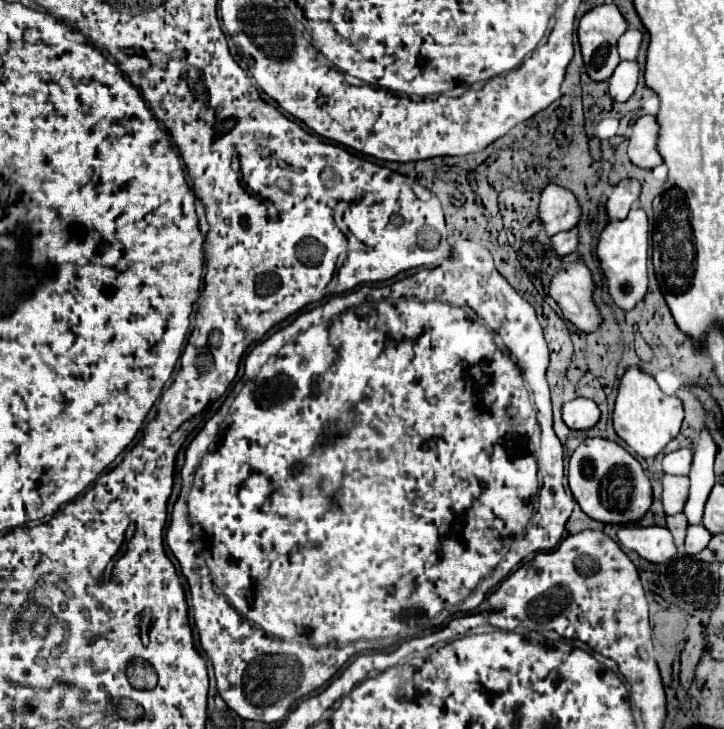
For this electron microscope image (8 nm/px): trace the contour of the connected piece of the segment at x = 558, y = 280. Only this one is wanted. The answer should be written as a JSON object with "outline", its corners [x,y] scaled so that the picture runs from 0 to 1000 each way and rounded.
{"outline":[[[796,358],[776,364],[760,391],[762,410],[773,418],[779,435],[801,454],[820,457],[831,446],[831,429],[820,416],[820,385],[815,369]]]}

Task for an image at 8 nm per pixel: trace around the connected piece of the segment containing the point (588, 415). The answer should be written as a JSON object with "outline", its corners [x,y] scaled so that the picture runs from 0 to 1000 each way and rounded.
{"outline":[[[798,545],[776,558],[776,575],[787,588],[815,588],[829,575],[829,561],[820,550]]]}

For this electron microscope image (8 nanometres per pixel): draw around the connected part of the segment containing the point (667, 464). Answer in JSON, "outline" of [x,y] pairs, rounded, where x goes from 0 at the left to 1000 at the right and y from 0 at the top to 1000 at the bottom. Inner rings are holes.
{"outline":[[[936,616],[931,621],[923,621],[914,632],[917,649],[925,652],[950,652],[953,649],[953,632],[956,632],[956,619],[953,616]]]}

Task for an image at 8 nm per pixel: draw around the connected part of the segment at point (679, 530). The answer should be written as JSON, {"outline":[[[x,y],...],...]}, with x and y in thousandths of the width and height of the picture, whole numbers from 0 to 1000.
{"outline":[[[936,704],[936,706],[928,706],[920,712],[920,723],[925,726],[925,731],[931,734],[931,742],[936,745],[936,750],[945,748],[945,734],[948,734],[948,726],[950,726],[950,712],[945,704]]]}

